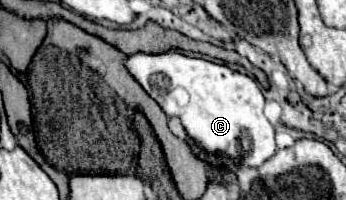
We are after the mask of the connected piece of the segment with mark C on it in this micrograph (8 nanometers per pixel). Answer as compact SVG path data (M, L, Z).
M166 52L166 54L134 54L126 60L128 72L134 80L160 104L160 108L168 116L178 116L186 134L206 152L206 154L222 154L234 160L236 164L254 168L266 162L276 154L274 128L264 116L264 96L254 78L248 74L230 70L226 64L214 64L202 58L188 58L182 52Z

